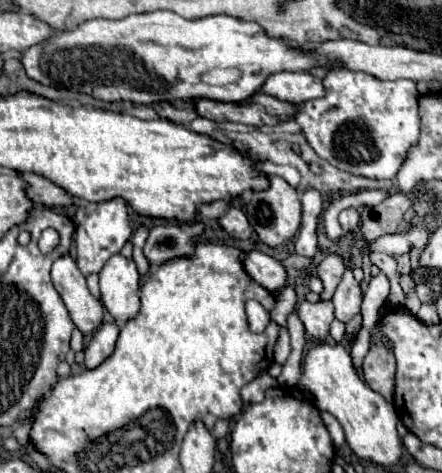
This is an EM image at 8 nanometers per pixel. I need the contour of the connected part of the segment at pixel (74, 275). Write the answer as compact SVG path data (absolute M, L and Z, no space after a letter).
M62 256L54 262L52 282L58 294L62 296L74 326L84 336L96 332L102 326L104 306L90 294L86 278L82 276L82 272L78 270L76 262L70 256Z

